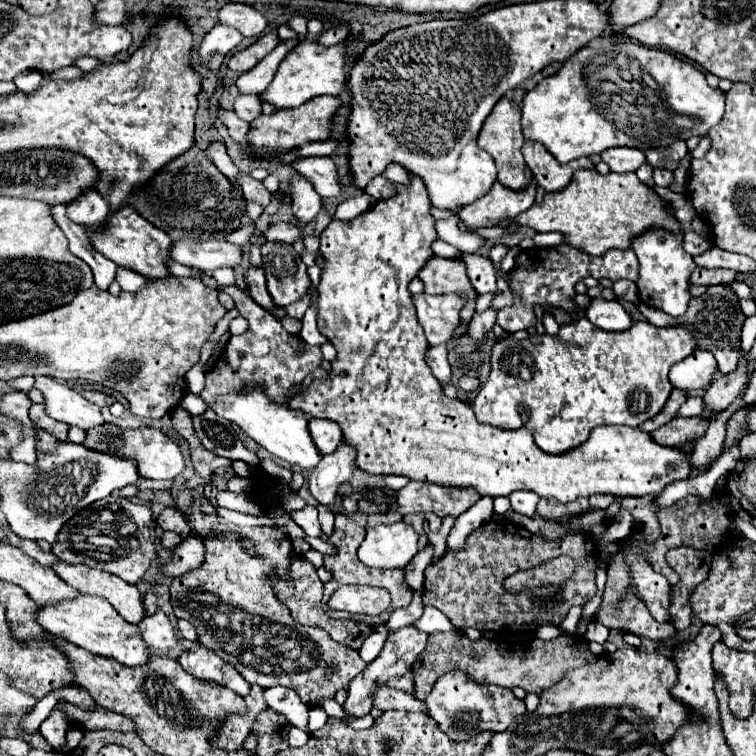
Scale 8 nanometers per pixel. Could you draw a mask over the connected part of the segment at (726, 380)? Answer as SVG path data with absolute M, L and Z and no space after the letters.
M743 353L737 369L723 375L717 381L713 381L711 387L705 391L705 395L703 395L703 399L707 403L707 411L703 413L705 417L713 417L711 409L715 409L715 411L727 409L735 401L735 397L741 395L741 391L745 389L745 383L747 383L747 357L749 357L749 353Z

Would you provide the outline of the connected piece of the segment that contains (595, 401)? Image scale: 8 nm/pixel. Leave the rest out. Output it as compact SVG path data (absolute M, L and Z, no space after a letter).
M585 317L573 321L571 325L561 325L559 333L555 337L551 335L531 335L527 341L517 341L517 339L501 339L493 345L491 349L491 375L489 375L489 381L481 387L481 391L477 393L477 399L473 401L473 409L475 409L475 415L481 423L487 423L487 425L493 425L493 427L499 427L499 429L521 429L521 427L527 427L533 437L535 437L535 443L545 451L545 453L551 453L551 455L561 455L561 453L567 453L575 447L579 447L581 443L587 441L589 433L593 427L597 425L629 425L629 427L639 427L641 423L653 419L665 405L667 397L671 395L673 391L673 385L669 381L669 369L685 359L687 355L691 355L695 351L695 341L693 341L693 335L683 329L683 327L655 327L647 321L639 321L639 323L633 323L633 327L629 331L623 331L623 333L609 333L609 331L603 331L599 327L593 327Z

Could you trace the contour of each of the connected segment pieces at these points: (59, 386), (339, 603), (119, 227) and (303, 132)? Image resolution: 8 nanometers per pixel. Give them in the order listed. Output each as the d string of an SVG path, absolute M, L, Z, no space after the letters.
M35 377L35 387L45 395L43 405L53 419L81 427L85 431L105 423L101 409L95 403L89 403L77 391L69 389L67 385L51 377Z
M345 585L339 587L329 607L335 611L347 611L355 615L381 615L391 605L389 591L383 587L359 587L359 585Z
M123 207L117 213L109 215L111 219L107 221L107 229L99 231L99 233L87 233L93 247L103 253L107 259L111 259L113 263L117 263L119 267L127 267L137 271L139 275L157 281L157 279L167 279L171 277L167 263L173 261L171 259L171 243L173 239L159 231L157 227L153 227L151 223L147 223L147 219L143 219L133 207Z
M315 97L311 101L307 101L305 105L297 107L297 109L279 109L275 115L259 115L257 119L251 121L251 131L247 135L251 147L257 153L263 151L275 151L275 153L283 153L283 151L291 151L297 149L309 141L321 141L321 139L329 139L331 131L333 131L333 117L341 107L341 99L339 97Z

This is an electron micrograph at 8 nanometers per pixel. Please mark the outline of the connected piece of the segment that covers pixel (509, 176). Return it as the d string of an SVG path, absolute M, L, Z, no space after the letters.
M503 97L495 105L495 109L491 111L489 119L485 119L485 123L479 131L479 137L477 137L477 145L481 149L485 149L495 159L497 173L499 173L499 177L497 177L499 183L503 183L503 187L509 187L513 191L523 191L523 187L531 185L531 181L533 181L531 169L527 167L527 163L523 159L523 153L521 153L525 139L521 135L519 121L521 121L521 109Z

